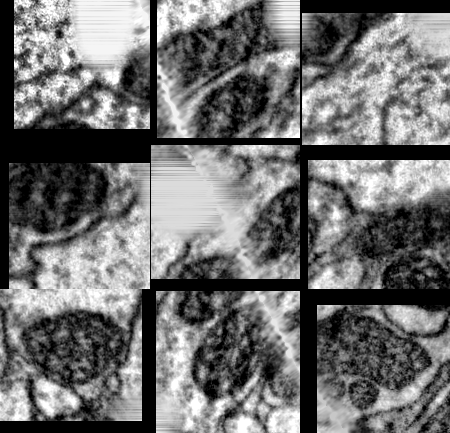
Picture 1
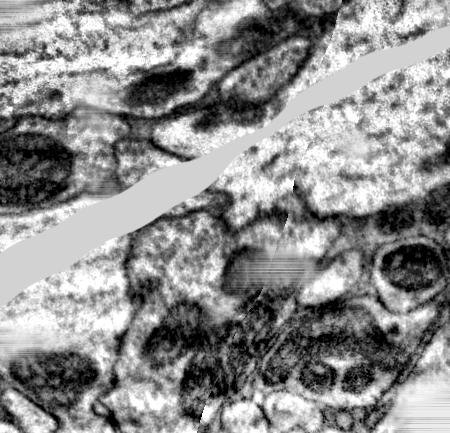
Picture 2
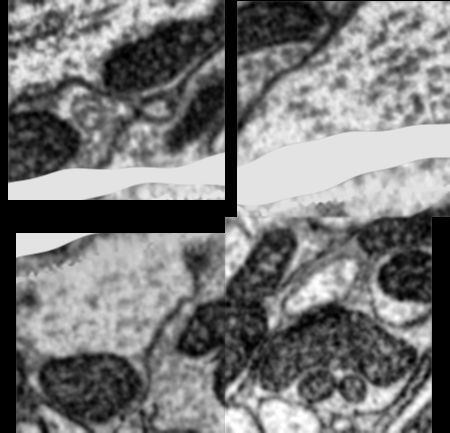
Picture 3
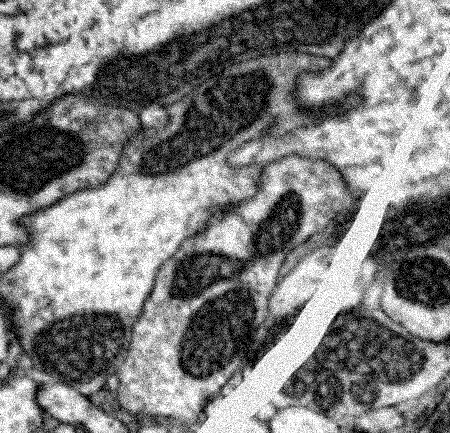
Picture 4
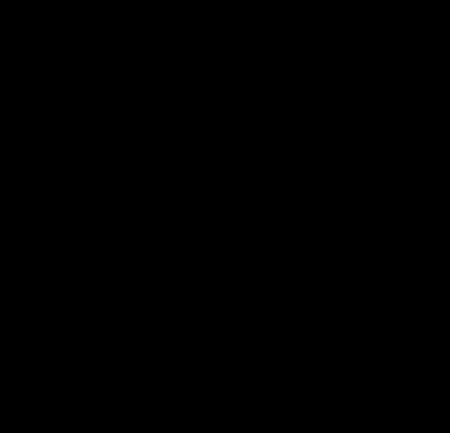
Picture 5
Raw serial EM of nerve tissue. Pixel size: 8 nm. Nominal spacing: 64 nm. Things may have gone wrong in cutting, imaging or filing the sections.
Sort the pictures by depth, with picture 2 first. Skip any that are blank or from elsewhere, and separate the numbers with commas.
2, 3, 1, 4

